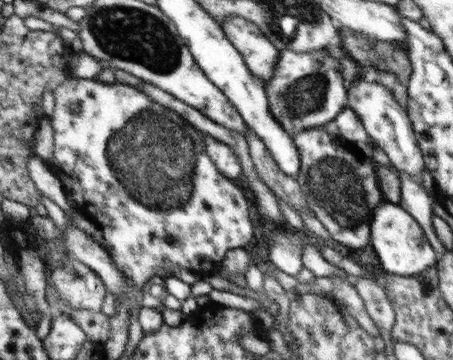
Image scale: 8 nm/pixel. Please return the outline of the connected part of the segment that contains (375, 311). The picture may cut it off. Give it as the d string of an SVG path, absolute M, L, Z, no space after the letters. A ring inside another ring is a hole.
M356 277L356 279L355 287L358 295L363 299L365 310L377 325L384 342L389 344L392 341L391 329L396 319L395 310L393 310L389 298L383 291L383 287L379 287L377 281L369 279L369 277Z

